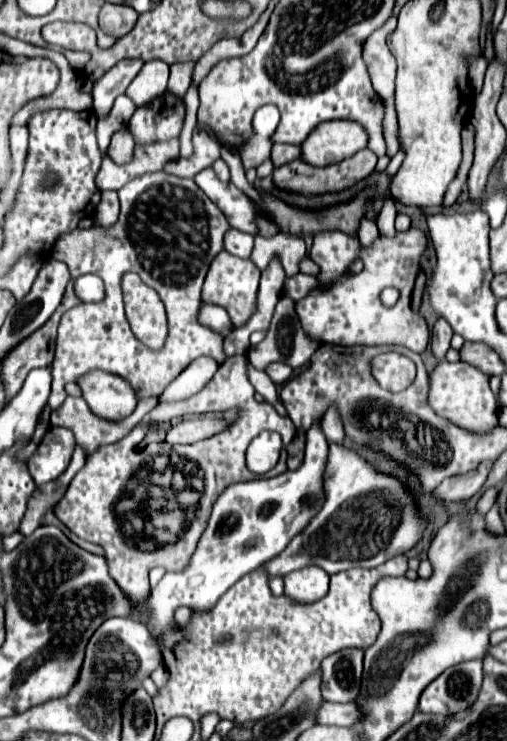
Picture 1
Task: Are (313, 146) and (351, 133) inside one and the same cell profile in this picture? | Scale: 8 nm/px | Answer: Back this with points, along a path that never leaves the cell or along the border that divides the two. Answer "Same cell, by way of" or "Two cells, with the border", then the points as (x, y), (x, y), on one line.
Same cell, by way of (332, 139)

